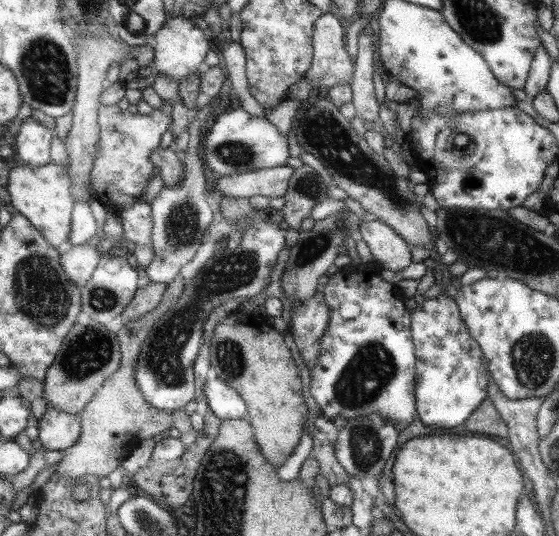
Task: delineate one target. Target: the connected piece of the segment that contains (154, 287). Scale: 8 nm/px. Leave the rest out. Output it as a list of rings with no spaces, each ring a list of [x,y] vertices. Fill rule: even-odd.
[[[149,281],[147,286],[138,288],[135,291],[134,299],[129,302],[125,310],[120,314],[123,324],[137,319],[137,317],[142,317],[145,313],[157,308],[167,287],[168,284]]]

